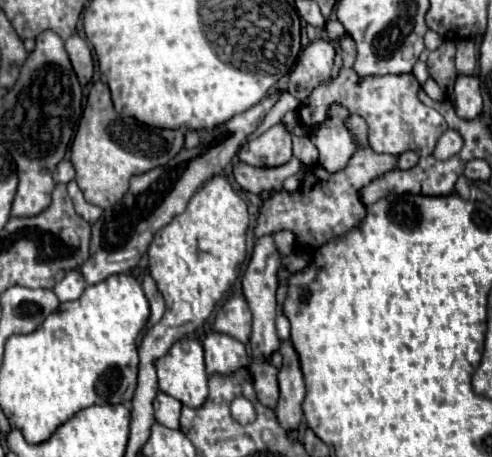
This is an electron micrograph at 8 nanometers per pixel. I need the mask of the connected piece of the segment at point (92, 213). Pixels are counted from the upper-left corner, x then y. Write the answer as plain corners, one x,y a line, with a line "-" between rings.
76,181
68,183
68,195
72,195
72,203
74,203
74,207
76,207
76,213
78,213
84,221
96,223
96,219
102,215
102,209
96,207
96,205
90,205
90,203
84,199
84,195
82,195
82,191
80,191
80,187
78,187

